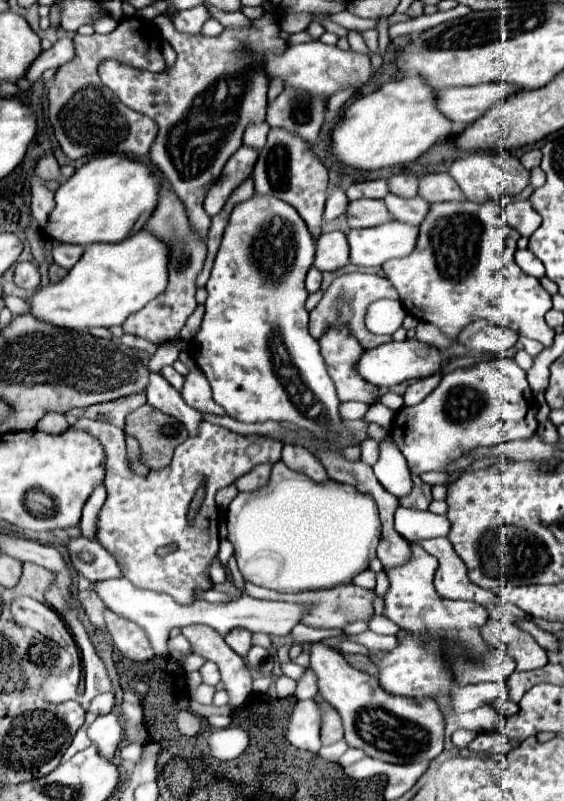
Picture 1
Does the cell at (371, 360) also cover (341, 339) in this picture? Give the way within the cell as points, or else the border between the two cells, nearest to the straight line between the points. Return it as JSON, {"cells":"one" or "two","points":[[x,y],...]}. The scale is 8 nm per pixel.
{"cells":"two","points":[[365,350],[364,354],[360,357],[360,360],[357,360],[357,363],[354,365],[355,372],[365,382],[371,383],[373,386],[379,388]]}

